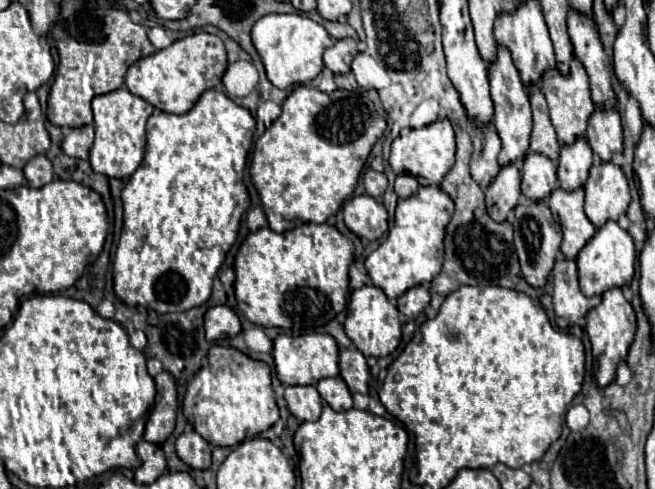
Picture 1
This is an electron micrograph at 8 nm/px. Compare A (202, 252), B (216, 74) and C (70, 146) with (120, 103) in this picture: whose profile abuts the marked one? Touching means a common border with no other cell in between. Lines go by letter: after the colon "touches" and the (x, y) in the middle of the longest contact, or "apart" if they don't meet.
A: touches (145, 147)
B: touches (139, 96)
C: touches (93, 142)

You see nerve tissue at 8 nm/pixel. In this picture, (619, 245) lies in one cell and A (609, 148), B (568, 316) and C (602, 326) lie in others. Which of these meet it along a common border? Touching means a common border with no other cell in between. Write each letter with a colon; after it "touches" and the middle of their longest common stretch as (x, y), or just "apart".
A: apart
B: touches (579, 284)
C: touches (609, 288)

